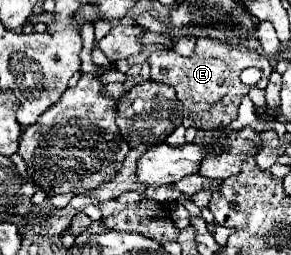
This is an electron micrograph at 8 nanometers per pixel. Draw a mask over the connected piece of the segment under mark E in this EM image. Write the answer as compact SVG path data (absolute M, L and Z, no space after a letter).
M199 37L195 51L189 57L183 57L171 49L159 49L149 55L151 65L151 79L167 83L175 87L179 101L183 103L183 125L195 127L201 131L215 129L215 127L227 127L233 119L237 119L237 107L241 103L241 97L249 93L249 87L239 81L239 73L247 67L259 67L263 71L261 81L257 83L259 89L265 89L271 75L269 59L259 55L257 51L251 51L243 45L225 45L217 39Z

